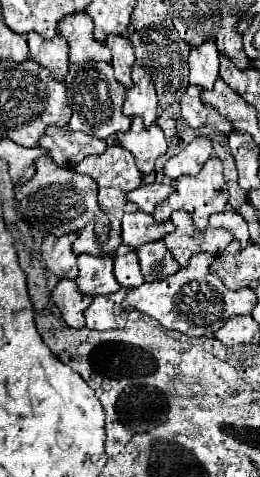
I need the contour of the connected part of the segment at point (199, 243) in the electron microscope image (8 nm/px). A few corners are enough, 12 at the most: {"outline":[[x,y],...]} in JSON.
{"outline":[[186,211],[162,241],[186,267],[198,251],[220,255],[234,239],[224,229],[198,231]]}

